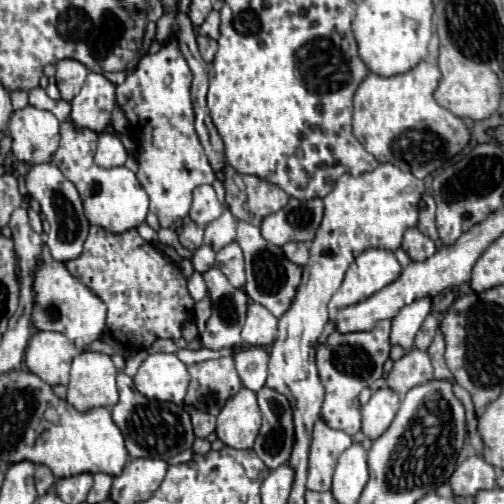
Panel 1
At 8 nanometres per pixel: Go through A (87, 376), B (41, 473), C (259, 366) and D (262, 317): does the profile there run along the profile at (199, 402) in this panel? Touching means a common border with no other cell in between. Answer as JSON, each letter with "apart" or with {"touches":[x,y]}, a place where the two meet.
{"A":"apart","B":"apart","C":{"touches":[236,370]},"D":"apart"}

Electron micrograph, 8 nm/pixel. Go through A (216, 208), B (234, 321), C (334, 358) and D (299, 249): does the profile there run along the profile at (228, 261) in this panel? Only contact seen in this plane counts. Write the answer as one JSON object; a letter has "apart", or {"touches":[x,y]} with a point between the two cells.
{"A":"apart","B":{"touches":[227,278]},"C":"apart","D":"apart"}

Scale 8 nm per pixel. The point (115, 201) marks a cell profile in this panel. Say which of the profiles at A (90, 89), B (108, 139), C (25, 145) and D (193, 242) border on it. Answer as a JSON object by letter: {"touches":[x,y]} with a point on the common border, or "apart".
{"A":{"touches":[82,129]},"B":{"touches":[100,165]},"C":{"touches":[59,142]},"D":"apart"}

